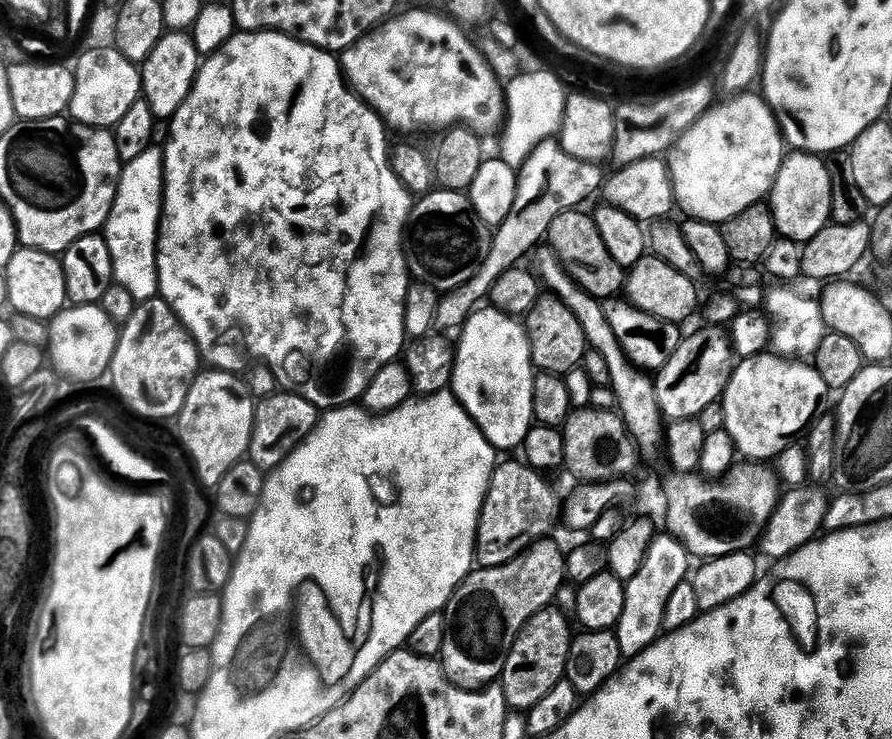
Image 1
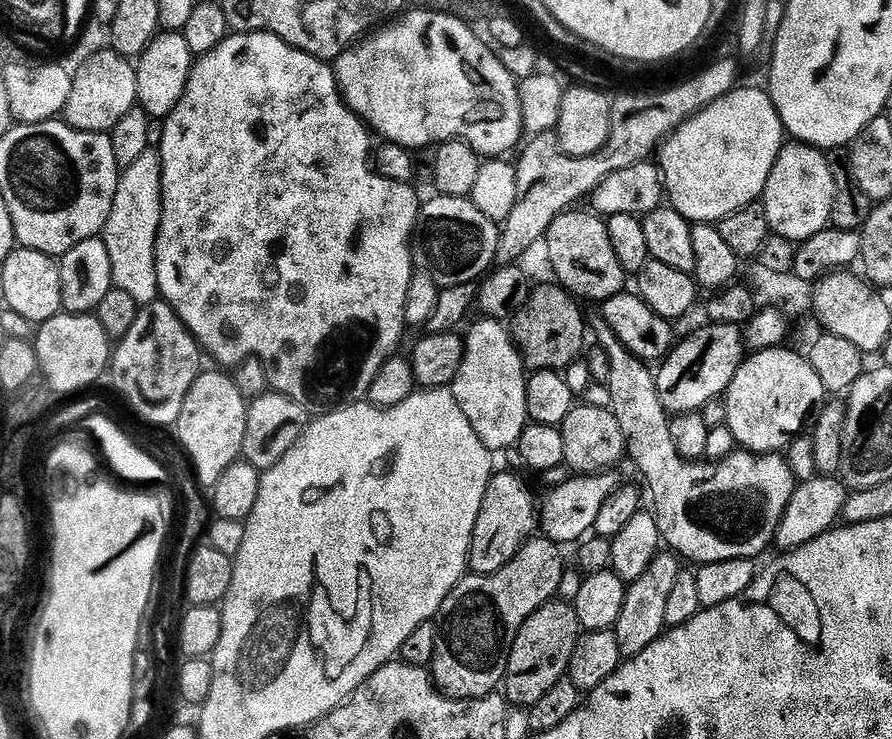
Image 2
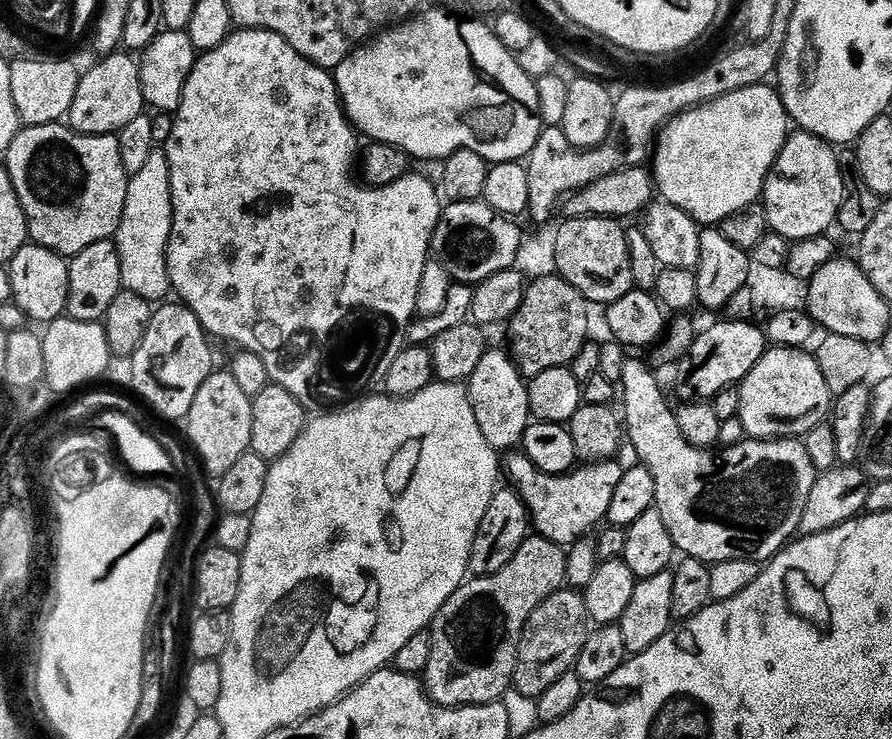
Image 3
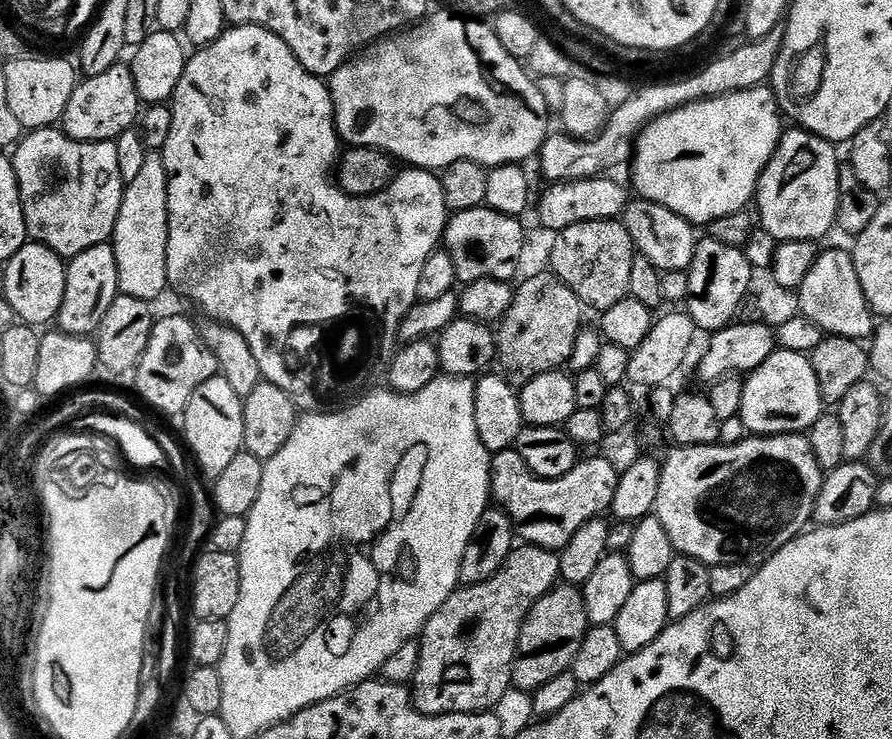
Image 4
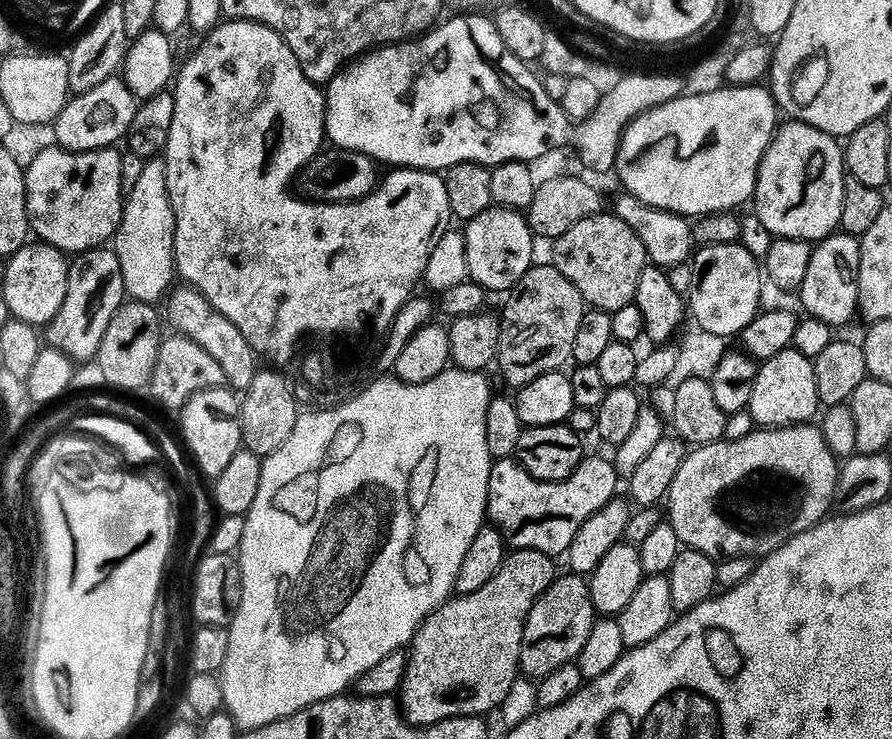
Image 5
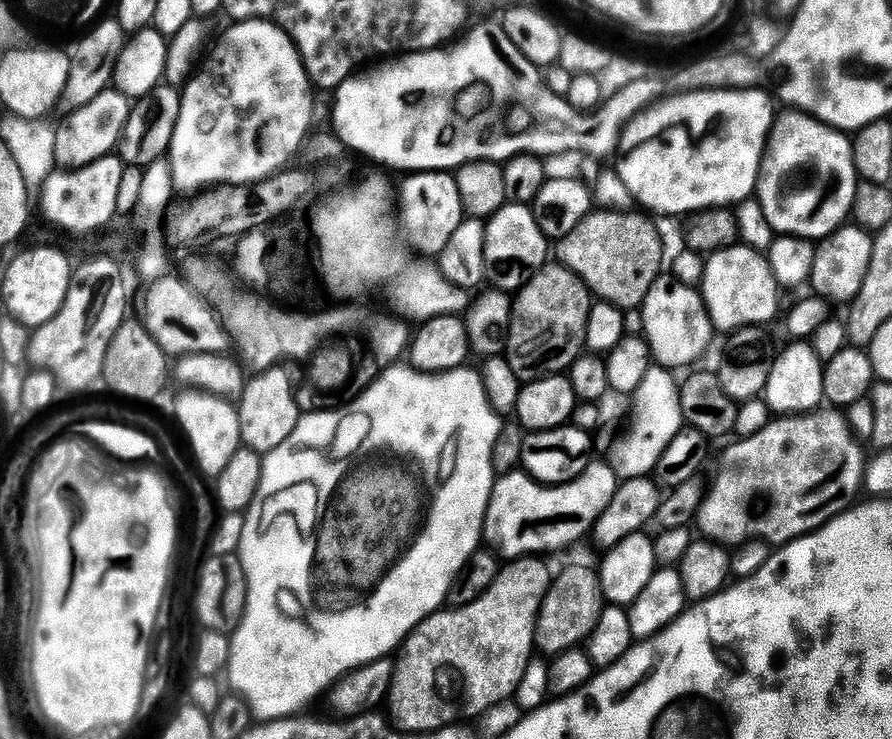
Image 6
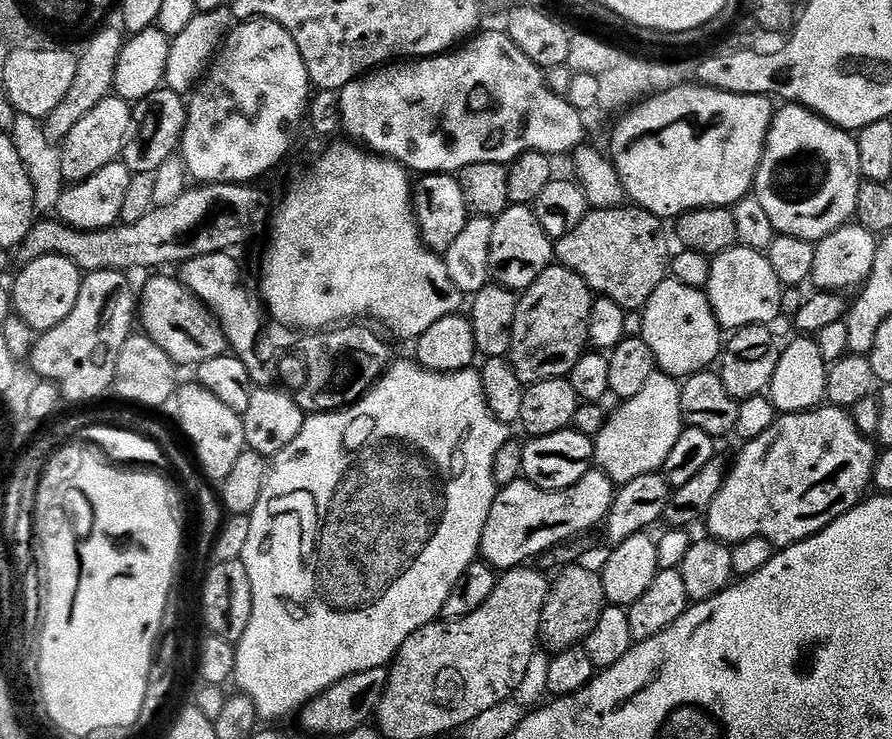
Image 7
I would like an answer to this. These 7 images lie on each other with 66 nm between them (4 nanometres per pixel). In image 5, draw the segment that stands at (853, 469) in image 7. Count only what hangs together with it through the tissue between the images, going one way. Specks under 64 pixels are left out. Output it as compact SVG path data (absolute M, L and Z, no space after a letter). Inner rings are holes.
M807 423L794 428L756 430L745 440L728 440L689 451L666 499L666 508L670 510L669 514L667 508L668 520L681 545L715 560L744 558L740 552L740 540L744 540L744 536L736 536L732 528L724 528L724 520L712 512L712 500L721 489L757 468L788 472L791 483L800 487L804 504L793 503L786 517L791 535L800 535L823 523L831 515L832 499L837 499L842 468L823 431L812 427L816 426Z

